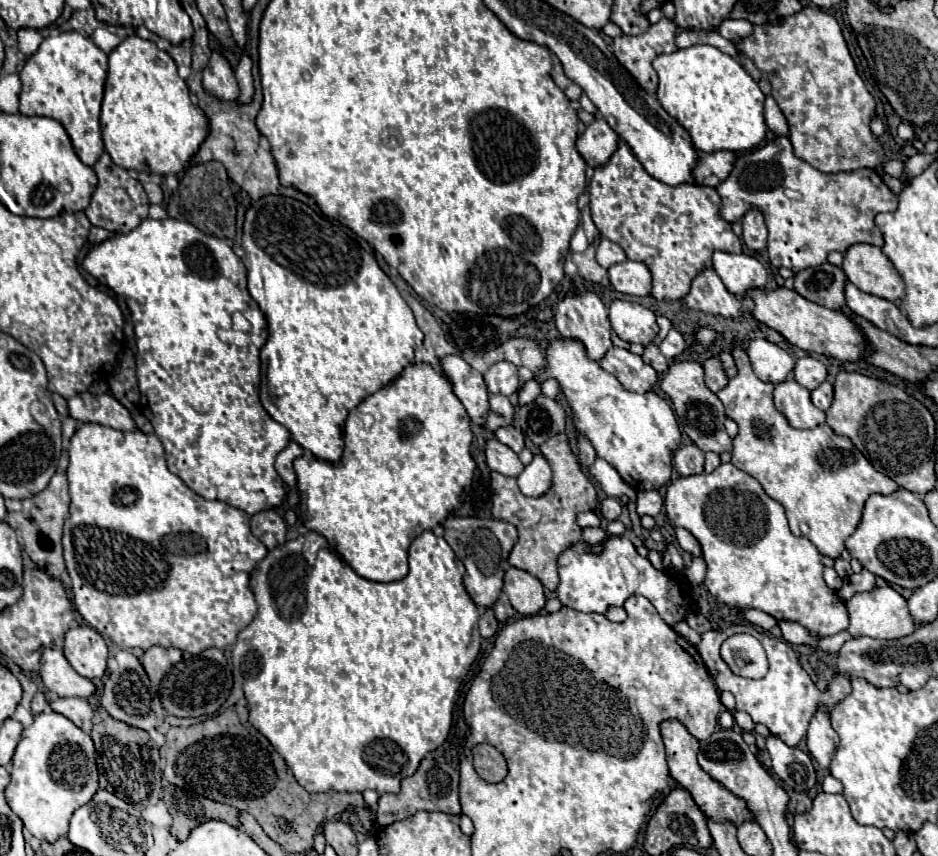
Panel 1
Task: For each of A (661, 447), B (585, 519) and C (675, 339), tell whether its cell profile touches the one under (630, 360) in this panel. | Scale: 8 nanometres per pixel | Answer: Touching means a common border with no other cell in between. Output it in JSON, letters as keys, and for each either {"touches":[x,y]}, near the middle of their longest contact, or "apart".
{"A":{"touches":[621,382]},"B":"apart","C":"apart"}

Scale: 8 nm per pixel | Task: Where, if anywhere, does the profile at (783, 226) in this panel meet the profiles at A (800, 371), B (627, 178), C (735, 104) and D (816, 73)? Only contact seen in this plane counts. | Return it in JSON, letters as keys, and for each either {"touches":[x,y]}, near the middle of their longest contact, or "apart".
{"A":"apart","B":{"touches":[719,207]},"C":{"touches":[752,148]},"D":{"touches":[820,170]}}

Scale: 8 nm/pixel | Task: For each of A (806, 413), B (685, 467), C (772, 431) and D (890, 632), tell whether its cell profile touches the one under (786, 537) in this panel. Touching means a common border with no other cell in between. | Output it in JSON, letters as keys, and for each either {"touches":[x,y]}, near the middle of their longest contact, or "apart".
{"A":"apart","B":{"touches":[690,474]},"C":{"touches":[780,503]},"D":{"touches":[847,615]}}

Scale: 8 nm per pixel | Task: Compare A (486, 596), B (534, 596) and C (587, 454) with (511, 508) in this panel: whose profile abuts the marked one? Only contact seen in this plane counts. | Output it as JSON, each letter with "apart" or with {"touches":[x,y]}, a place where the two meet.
{"A":{"touches":[517,536]},"B":{"touches":[530,574]},"C":{"touches":[580,465]}}

